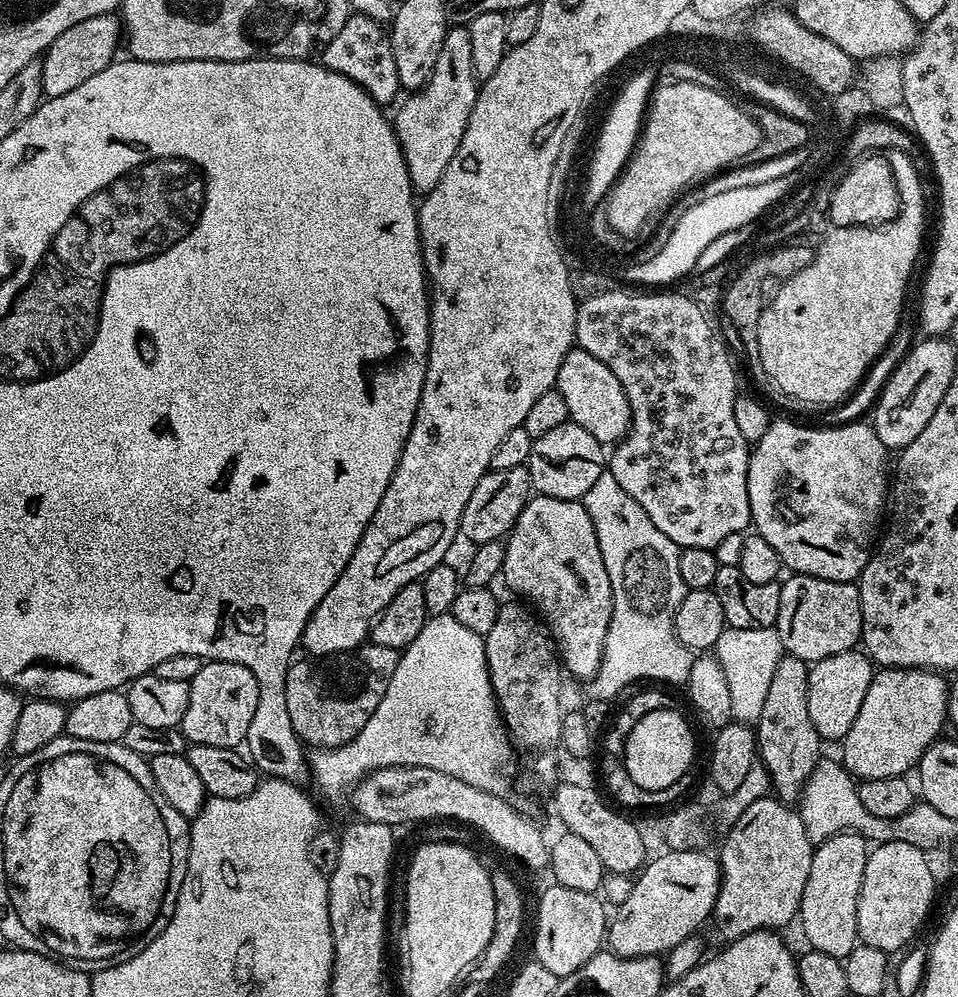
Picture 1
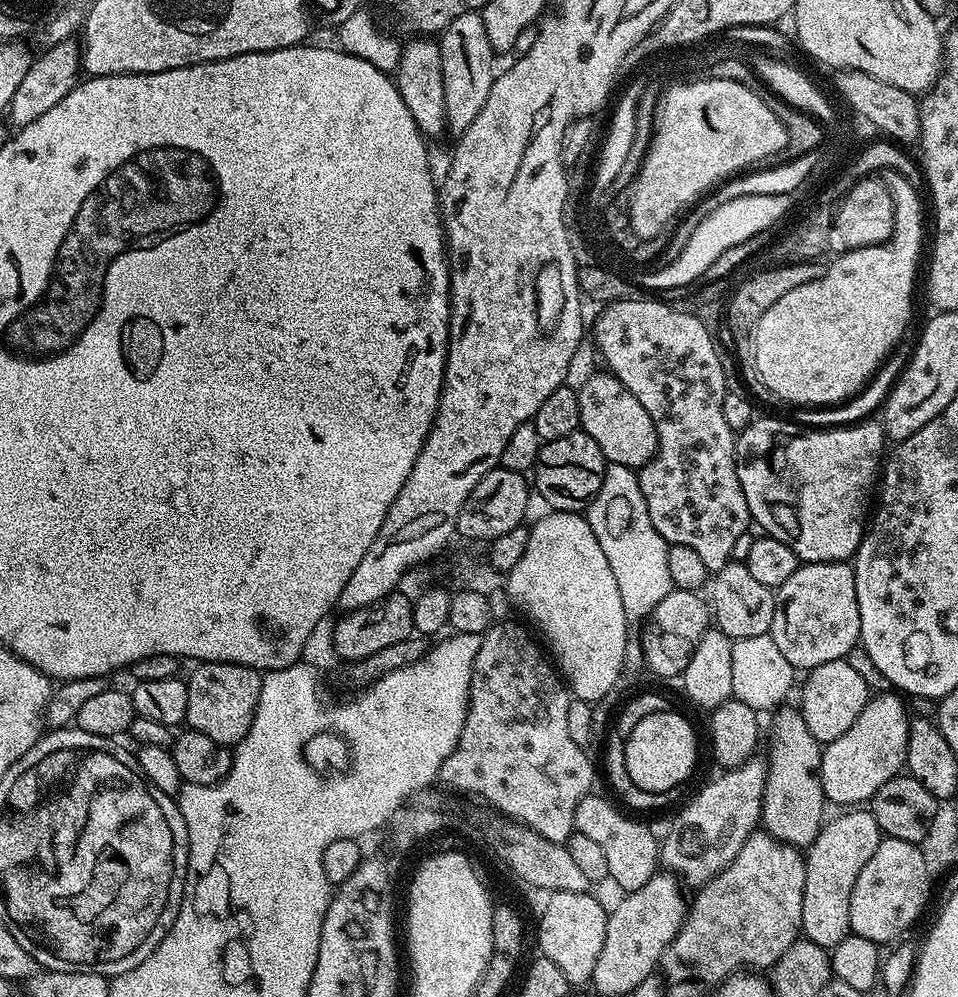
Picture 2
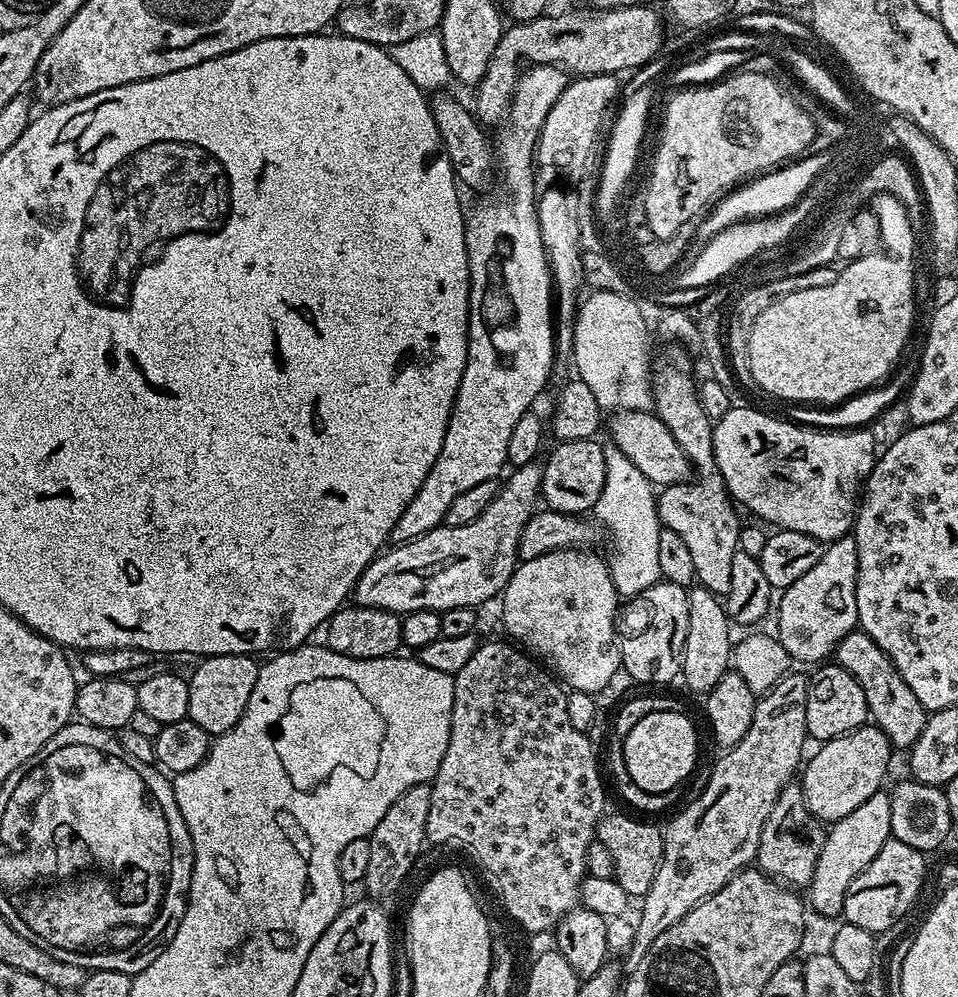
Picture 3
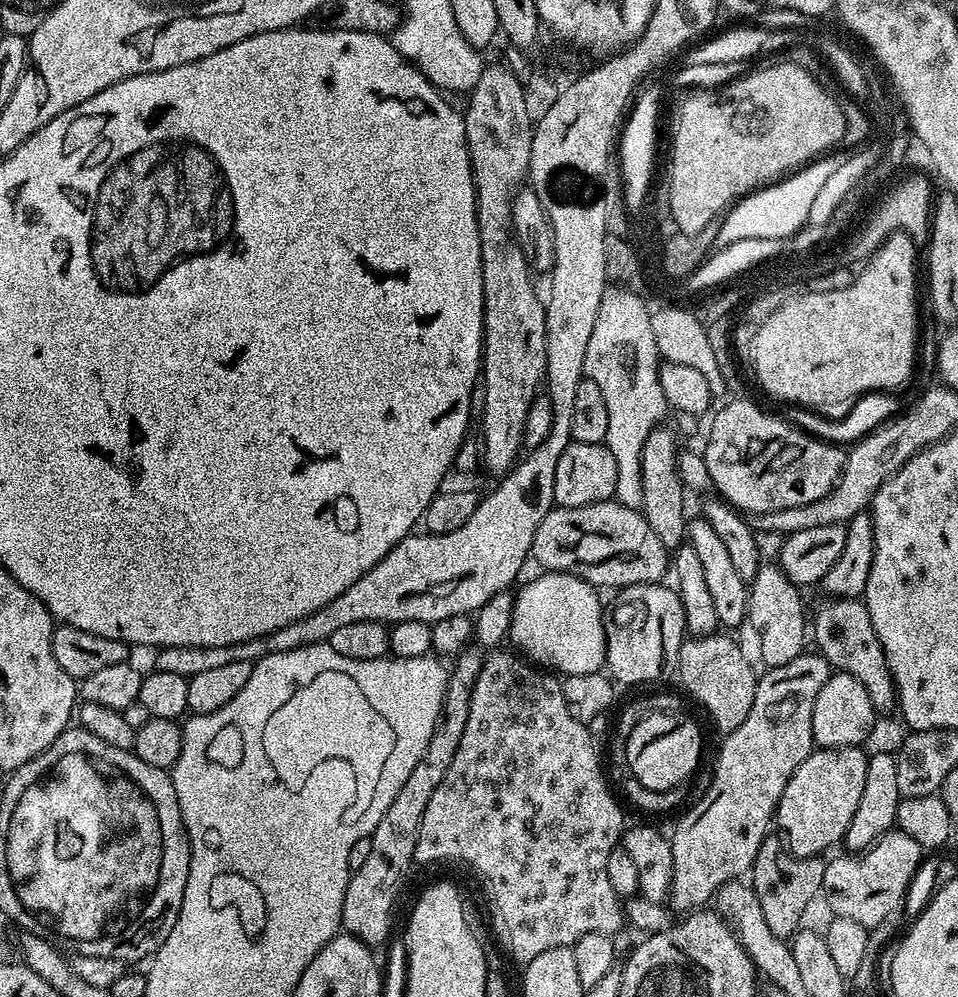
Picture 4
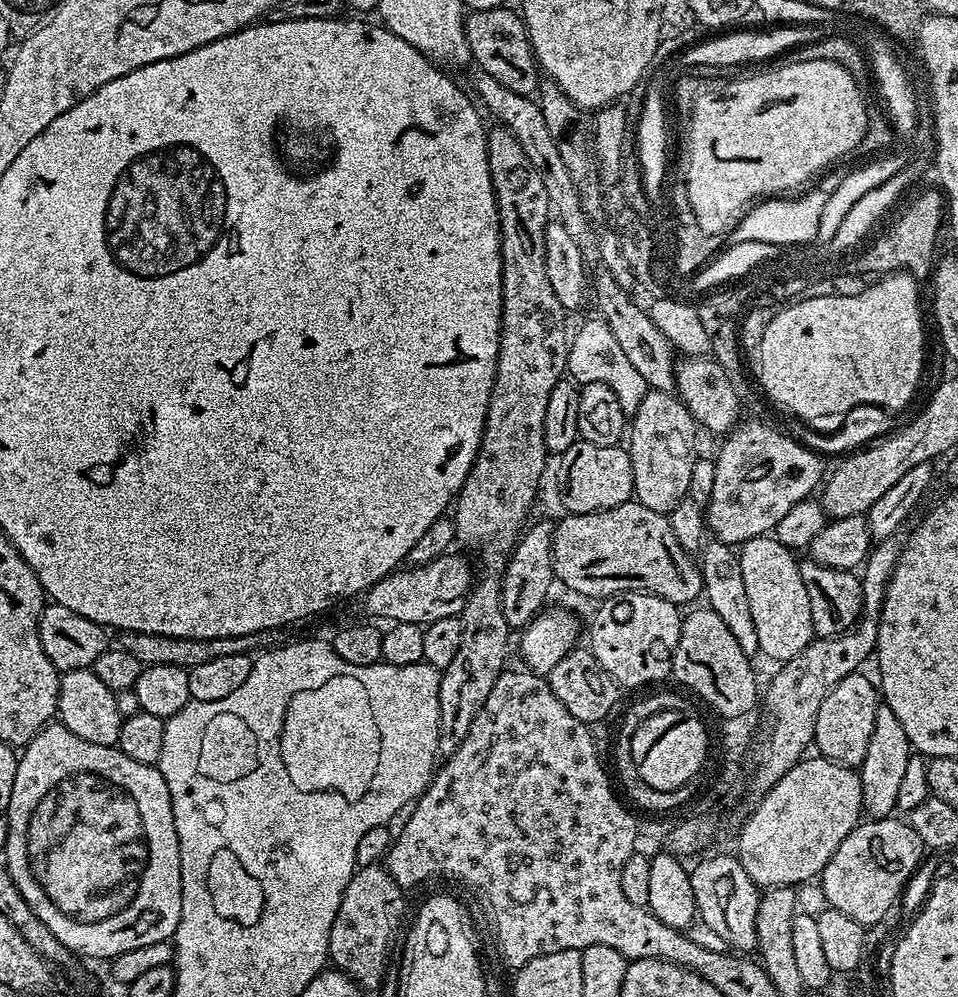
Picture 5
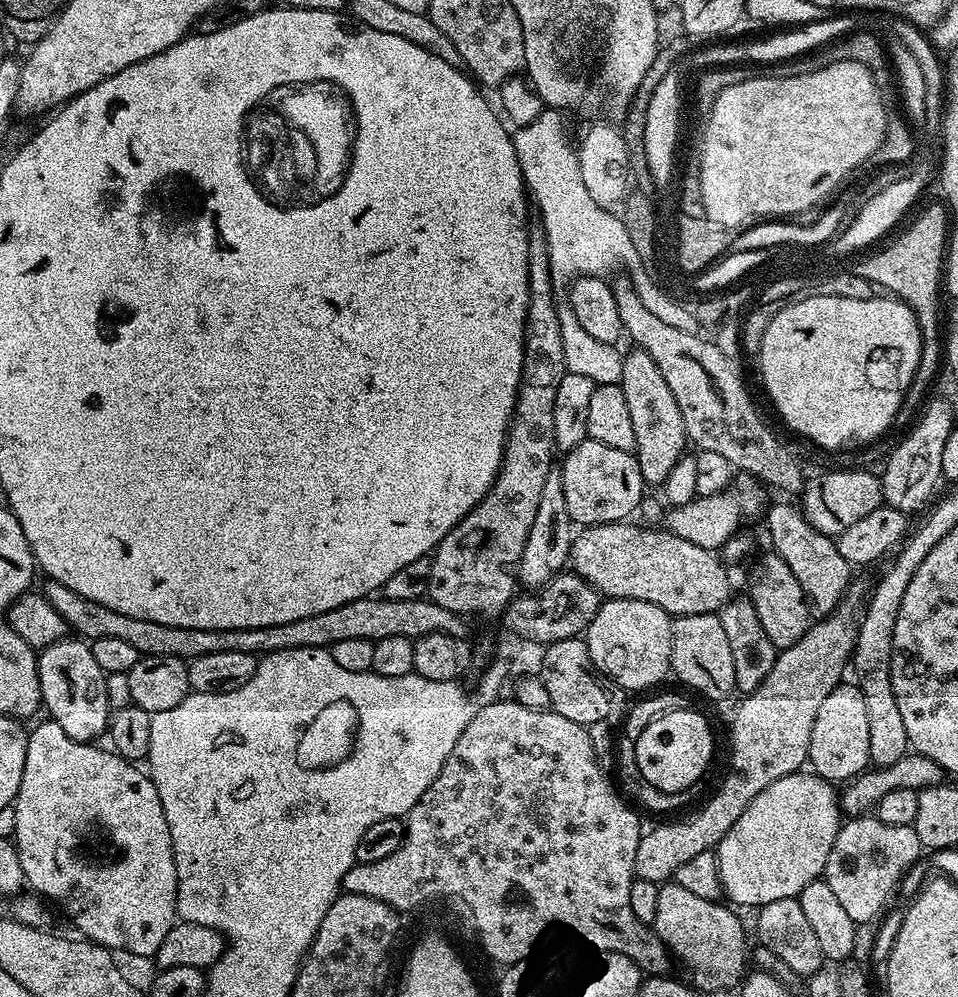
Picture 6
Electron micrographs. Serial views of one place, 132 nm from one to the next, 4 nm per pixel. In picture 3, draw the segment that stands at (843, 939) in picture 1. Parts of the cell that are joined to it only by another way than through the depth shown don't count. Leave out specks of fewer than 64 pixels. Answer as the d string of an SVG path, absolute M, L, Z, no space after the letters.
M884 790L866 798L866 802L862 802L858 810L850 810L846 818L835 821L827 829L822 854L818 854L818 862L814 866L814 878L806 889L806 900L811 911L818 915L839 917L844 911L850 882L854 882L854 878L858 878L858 874L862 874L862 870L866 870L866 866L878 858L878 850L882 850L891 834L890 795Z

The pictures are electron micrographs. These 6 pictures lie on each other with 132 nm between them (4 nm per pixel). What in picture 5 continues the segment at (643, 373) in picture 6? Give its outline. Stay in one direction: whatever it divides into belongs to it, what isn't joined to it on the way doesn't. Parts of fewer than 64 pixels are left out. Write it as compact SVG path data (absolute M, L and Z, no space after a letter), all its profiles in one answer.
M650 390L644 395L638 410L631 413L630 427L626 432L626 447L634 470L632 495L638 503L655 512L667 514L689 495L690 477L694 475L694 462L698 458L696 432L698 433L698 425L693 420L690 410L681 402L679 395L655 390Z

